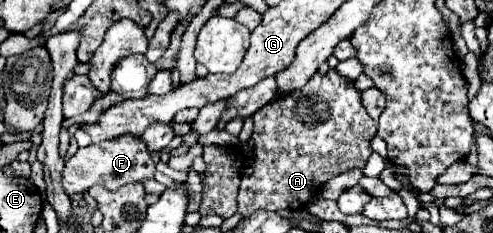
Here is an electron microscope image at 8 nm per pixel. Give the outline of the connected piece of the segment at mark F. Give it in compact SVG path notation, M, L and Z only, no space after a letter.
M117 136L109 142L101 144L91 144L87 148L79 148L77 154L65 162L63 170L63 190L67 196L71 194L83 194L87 192L93 184L101 184L109 190L117 190L125 184L135 184L135 182L145 182L147 178L155 176L155 162L151 160L145 142L141 136Z

